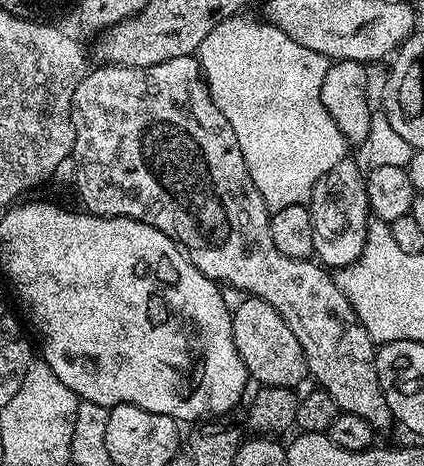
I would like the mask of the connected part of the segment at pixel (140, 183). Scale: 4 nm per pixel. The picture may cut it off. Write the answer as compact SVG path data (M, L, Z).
M194 55L176 57L151 67L102 65L94 70L91 70L78 82L78 88L74 94L74 107L70 110L70 115L74 119L74 149L72 152L74 187L78 190L79 197L82 198L81 206L91 215L103 215L109 219L128 217L140 221L144 225L152 225L156 229L160 229L160 233L164 233L171 241L178 244L179 248L188 252L188 258L192 261L192 265L196 265L196 269L200 269L200 273L204 273L219 285L225 285L227 288L229 288L228 286L235 287L238 291L246 291L242 293L247 296L268 301L268 305L272 305L272 309L276 309L276 313L280 313L280 317L284 317L284 322L288 325L288 329L292 329L296 341L300 341L300 349L306 358L307 372L312 376L312 379L314 375L315 381L318 382L315 384L321 390L327 391L332 397L332 401L336 401L339 412L364 417L364 421L368 421L368 425L372 425L375 432L378 433L382 433L382 430L389 423L393 424L395 422L394 414L388 409L388 401L382 396L380 377L376 373L376 344L368 337L368 333L356 317L352 305L348 305L348 297L344 297L344 293L340 293L340 289L334 283L334 276L329 270L323 269L317 262L310 259L284 257L284 253L280 253L280 249L276 249L270 228L272 212L266 206L264 197L260 197L260 193L252 181L250 170L244 161L244 153L240 153L236 133L232 133L232 125L228 125L224 113L220 113L220 109L216 109L216 105L212 101L210 90L206 88L206 80L202 77L202 69L198 65L197 58Z

